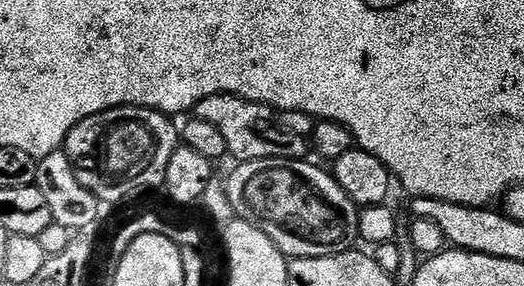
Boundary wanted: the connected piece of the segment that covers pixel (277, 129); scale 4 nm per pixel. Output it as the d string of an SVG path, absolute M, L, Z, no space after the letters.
M228 93L221 95L209 95L209 99L201 99L193 110L194 116L205 119L205 123L210 123L221 131L225 139L225 147L228 154L236 162L256 161L257 159L293 159L302 161L308 156L308 138L297 135L281 123L279 113L269 105L262 105L260 101L250 101L234 97Z

